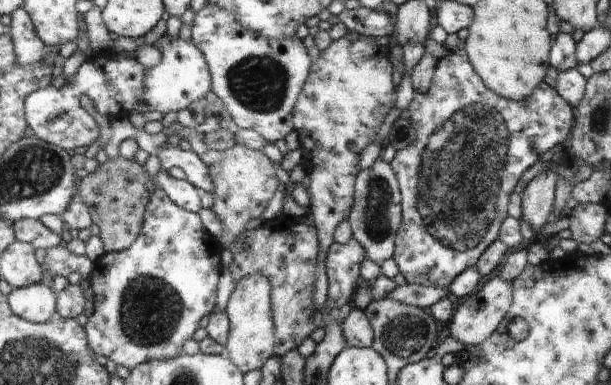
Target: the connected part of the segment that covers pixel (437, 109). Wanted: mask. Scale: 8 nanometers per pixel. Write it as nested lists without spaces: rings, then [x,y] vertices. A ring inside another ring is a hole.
[[[464,48],[452,50],[452,52],[448,52],[444,58],[440,58],[430,82],[432,82],[432,84],[430,84],[428,92],[426,92],[424,96],[422,96],[420,92],[414,92],[414,94],[412,94],[414,98],[410,100],[410,104],[408,104],[408,108],[406,108],[408,114],[410,114],[408,118],[410,118],[410,122],[412,122],[412,126],[414,126],[414,132],[416,132],[416,140],[414,140],[408,148],[398,150],[398,152],[394,154],[394,158],[390,160],[390,168],[392,168],[392,172],[394,172],[394,176],[396,176],[396,180],[398,180],[398,188],[400,188],[400,196],[402,196],[402,200],[400,200],[402,220],[400,220],[398,230],[396,230],[392,260],[396,262],[400,274],[404,276],[404,280],[406,280],[408,284],[428,286],[428,288],[448,288],[464,270],[474,268],[476,262],[478,262],[478,258],[480,258],[480,254],[482,254],[492,242],[498,240],[498,234],[500,234],[500,232],[498,232],[498,226],[502,226],[504,220],[506,220],[506,202],[508,202],[510,194],[514,192],[514,186],[516,186],[516,182],[520,180],[522,172],[528,170],[528,168],[532,168],[532,166],[538,168],[540,164],[544,164],[544,160],[548,158],[550,148],[552,148],[554,144],[564,144],[566,134],[572,132],[570,128],[572,128],[574,124],[572,124],[572,108],[570,108],[570,104],[566,104],[566,102],[564,102],[550,86],[546,86],[544,82],[540,82],[540,84],[532,90],[532,94],[530,94],[528,98],[520,100],[520,102],[506,100],[506,98],[498,96],[496,92],[492,92],[492,90],[486,86],[486,82],[480,78],[480,74],[472,68],[472,62],[470,62],[468,52],[466,52]]]

